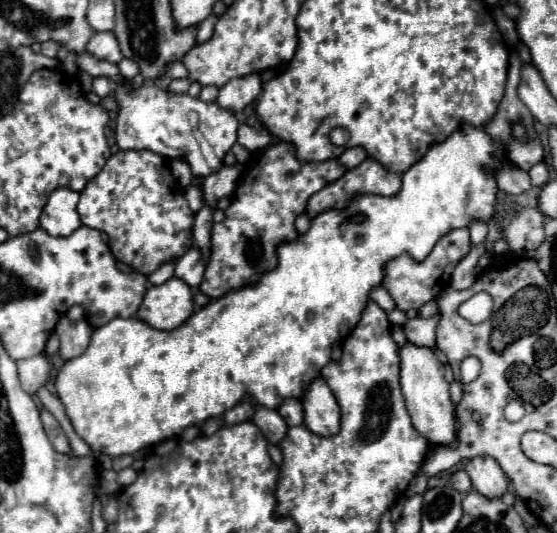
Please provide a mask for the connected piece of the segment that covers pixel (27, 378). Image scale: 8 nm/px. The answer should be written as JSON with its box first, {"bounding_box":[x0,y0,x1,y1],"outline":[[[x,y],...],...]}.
{"bounding_box":[17,355,51,395],"outline":[[[37,355],[37,357],[31,357],[31,359],[17,361],[17,373],[19,373],[21,387],[29,395],[35,395],[37,389],[47,383],[49,371],[51,371],[51,363],[45,355]]]}

